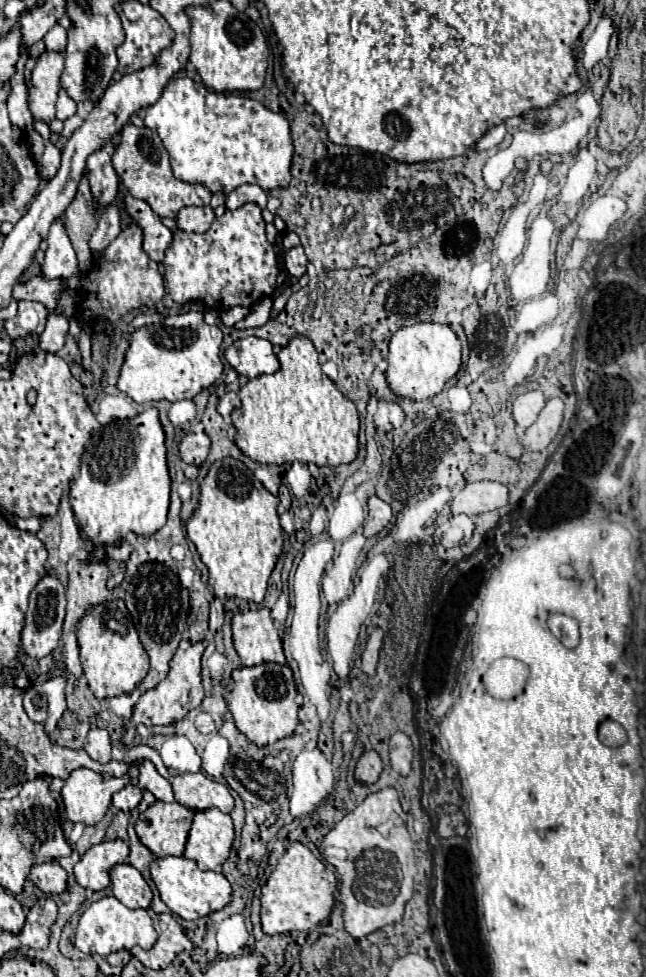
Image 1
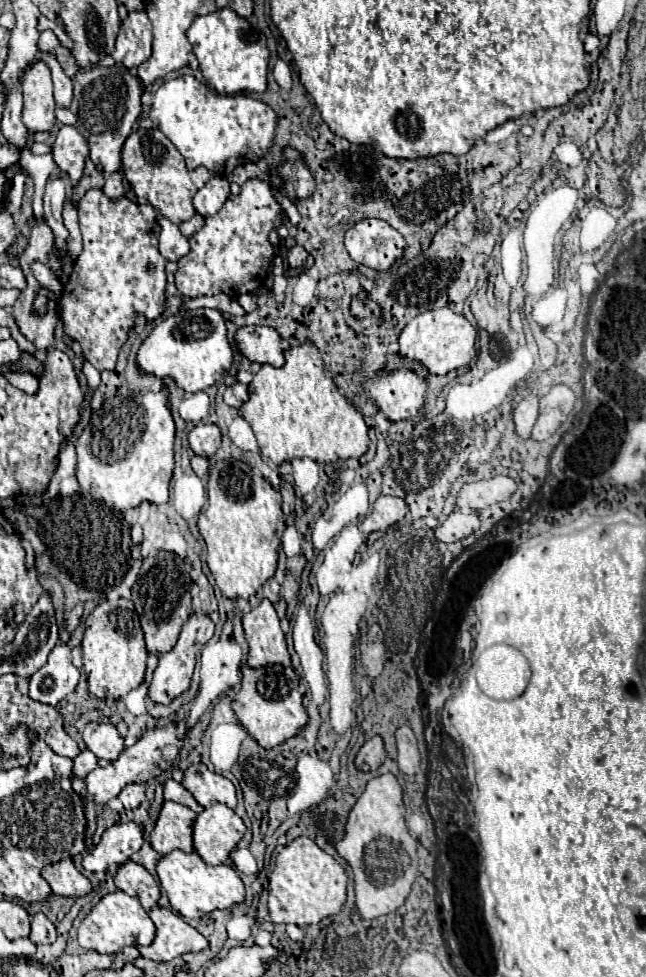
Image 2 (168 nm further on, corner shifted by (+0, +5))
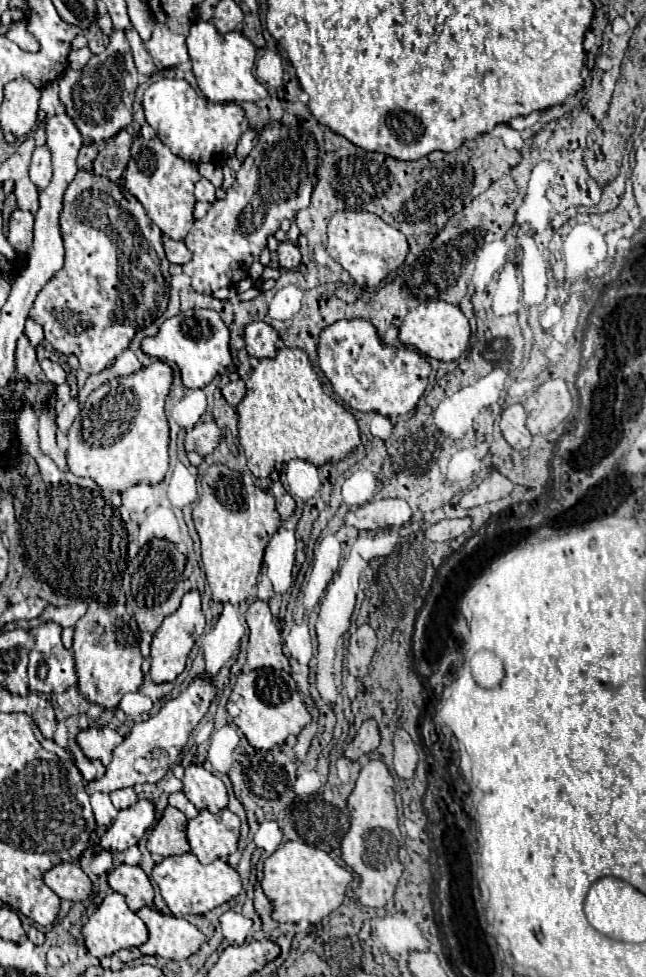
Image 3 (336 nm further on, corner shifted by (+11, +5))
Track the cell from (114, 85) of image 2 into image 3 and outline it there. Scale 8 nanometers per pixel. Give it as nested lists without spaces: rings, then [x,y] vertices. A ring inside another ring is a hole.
[[[113,30],[111,42],[103,54],[91,56],[81,74],[67,68],[57,78],[57,84],[67,116],[73,120],[87,142],[93,140],[93,144],[101,144],[109,140],[109,136],[117,136],[117,132],[127,128],[133,120],[133,98],[137,90],[137,70],[125,34],[121,30]]]

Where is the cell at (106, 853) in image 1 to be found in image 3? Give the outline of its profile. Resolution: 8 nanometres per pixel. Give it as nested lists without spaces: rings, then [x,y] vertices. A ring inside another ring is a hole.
[[[139,800],[135,806],[129,806],[119,812],[113,826],[101,836],[101,850],[107,852],[123,852],[135,846],[145,830],[155,820],[155,808],[149,800]]]

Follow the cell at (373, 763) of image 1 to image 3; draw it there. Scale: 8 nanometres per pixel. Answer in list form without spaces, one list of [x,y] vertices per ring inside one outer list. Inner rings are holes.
[[[365,720],[363,726],[359,728],[357,736],[353,738],[353,742],[345,748],[343,756],[351,762],[359,760],[361,756],[369,756],[373,750],[377,750],[379,746],[379,728],[375,720]]]

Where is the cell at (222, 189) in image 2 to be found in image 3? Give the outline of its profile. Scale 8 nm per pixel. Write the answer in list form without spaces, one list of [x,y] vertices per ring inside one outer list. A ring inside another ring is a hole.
[[[201,178],[197,184],[195,184],[195,198],[197,202],[215,202],[215,186]]]

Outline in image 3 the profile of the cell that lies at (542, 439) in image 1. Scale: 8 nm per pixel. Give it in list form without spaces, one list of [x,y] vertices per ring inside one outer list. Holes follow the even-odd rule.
[[[547,380],[525,402],[527,428],[531,434],[555,430],[571,412],[571,394],[563,380]]]

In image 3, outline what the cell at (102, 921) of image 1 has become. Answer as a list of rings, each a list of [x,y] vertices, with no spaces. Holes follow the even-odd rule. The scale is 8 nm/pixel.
[[[109,892],[103,902],[99,904],[99,908],[89,916],[89,920],[81,926],[81,934],[85,940],[87,950],[101,958],[101,956],[111,956],[123,948],[131,948],[131,946],[141,946],[147,942],[147,928],[143,924],[143,920],[131,912],[125,904],[125,898],[117,892]]]

